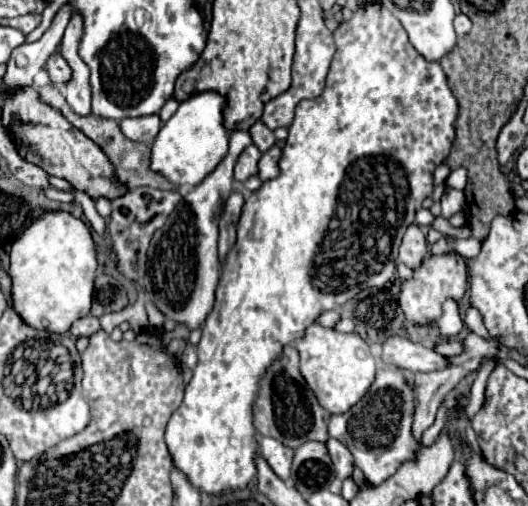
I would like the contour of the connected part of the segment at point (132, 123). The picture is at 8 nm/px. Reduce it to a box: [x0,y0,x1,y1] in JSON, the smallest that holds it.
[119,115,161,145]

